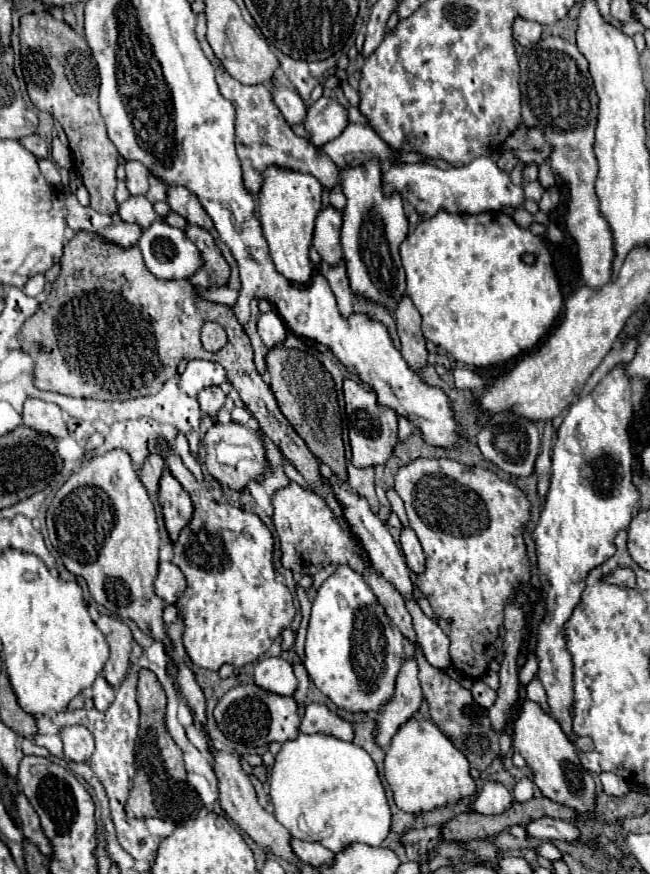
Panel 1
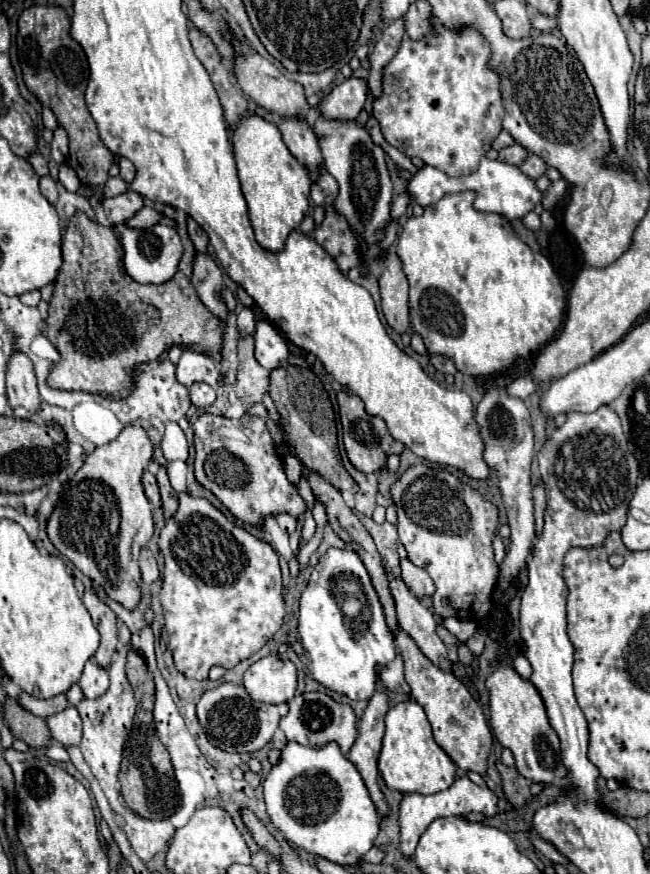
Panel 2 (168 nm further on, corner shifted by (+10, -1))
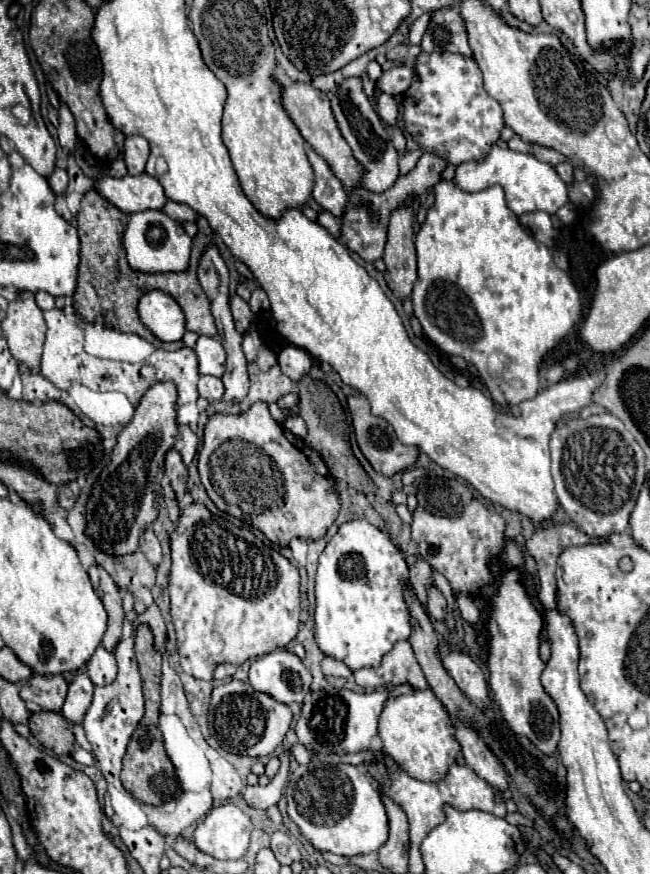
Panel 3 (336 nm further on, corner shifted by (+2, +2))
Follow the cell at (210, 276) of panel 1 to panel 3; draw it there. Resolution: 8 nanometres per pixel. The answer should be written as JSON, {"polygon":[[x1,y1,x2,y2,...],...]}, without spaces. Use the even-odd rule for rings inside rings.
{"polygon":[[231,294,231,300,229,300,229,306,231,306,231,314,233,314,233,320,235,320,235,328,239,332,245,332,249,328,249,322,253,318,253,312,249,308,249,304,237,296,237,294]]}

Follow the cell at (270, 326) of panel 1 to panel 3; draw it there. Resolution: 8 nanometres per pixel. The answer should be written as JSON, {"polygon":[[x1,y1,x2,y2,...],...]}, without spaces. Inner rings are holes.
{"polygon":[[293,344,281,348,281,352,277,354,277,362,281,372,289,376,293,382,299,380,303,374,307,374,311,368,311,356,303,348,297,348]]}

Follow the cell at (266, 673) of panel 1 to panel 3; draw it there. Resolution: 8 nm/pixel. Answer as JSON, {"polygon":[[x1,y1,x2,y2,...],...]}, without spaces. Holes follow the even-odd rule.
{"polygon":[[275,650,257,658,249,670,249,682,283,704,301,704,311,686,311,672,299,656,289,650]]}

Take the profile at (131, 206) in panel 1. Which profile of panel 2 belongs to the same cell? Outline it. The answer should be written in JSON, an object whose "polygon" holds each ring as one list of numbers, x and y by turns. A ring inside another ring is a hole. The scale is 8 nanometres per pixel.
{"polygon":[[125,191,125,193,117,195,117,197,101,201,101,207,103,207,103,211,107,213,107,219,113,225,129,221,143,205,145,205,143,195,139,195,137,191]]}

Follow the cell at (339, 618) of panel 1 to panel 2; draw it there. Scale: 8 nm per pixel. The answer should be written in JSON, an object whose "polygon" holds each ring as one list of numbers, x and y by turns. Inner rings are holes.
{"polygon":[[327,549,327,553,315,565,307,589,301,593,299,605,299,637,309,655,309,667,313,679,323,683,327,689,335,693,343,693,349,699,369,699,377,687,377,665,387,665,395,659,395,643,393,633,385,623,385,613,377,591,371,583,371,577,355,549]]}

